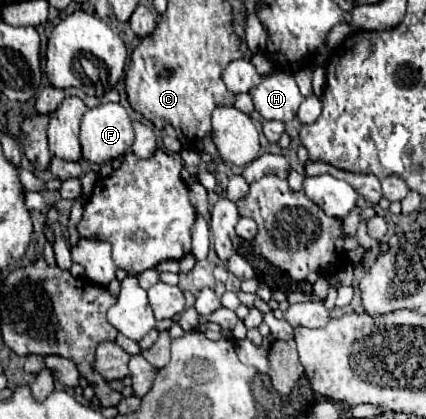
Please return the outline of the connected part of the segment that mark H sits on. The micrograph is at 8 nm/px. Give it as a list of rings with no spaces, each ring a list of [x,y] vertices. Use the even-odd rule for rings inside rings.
[[[285,72],[267,76],[249,94],[253,96],[255,110],[265,120],[281,120],[281,122],[293,120],[299,104],[305,100],[297,88],[295,78]]]

